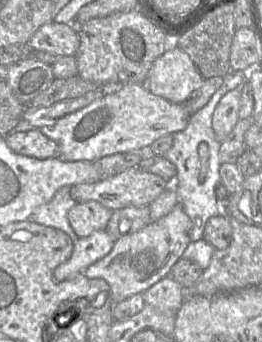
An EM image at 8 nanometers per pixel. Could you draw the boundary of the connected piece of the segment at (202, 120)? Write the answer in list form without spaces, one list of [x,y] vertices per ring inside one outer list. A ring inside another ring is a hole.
[[[230,70],[224,77],[222,85],[214,92],[209,101],[194,114],[191,114],[187,126],[173,134],[173,144],[163,155],[176,166],[176,175],[170,187],[173,187],[179,203],[192,221],[191,242],[203,238],[203,231],[210,217],[219,215],[215,188],[220,183],[220,142],[212,129],[212,114],[220,99],[229,91],[245,82],[244,71]]]

